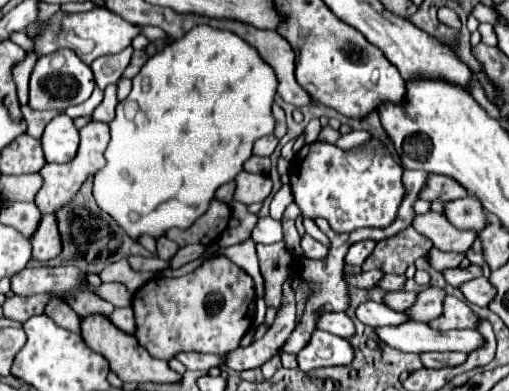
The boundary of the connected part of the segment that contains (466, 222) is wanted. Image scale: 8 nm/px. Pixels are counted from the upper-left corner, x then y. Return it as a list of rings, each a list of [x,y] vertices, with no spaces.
[[[469,195],[465,199],[455,199],[447,203],[447,219],[459,227],[459,229],[485,229],[487,217],[481,201],[475,195]]]

